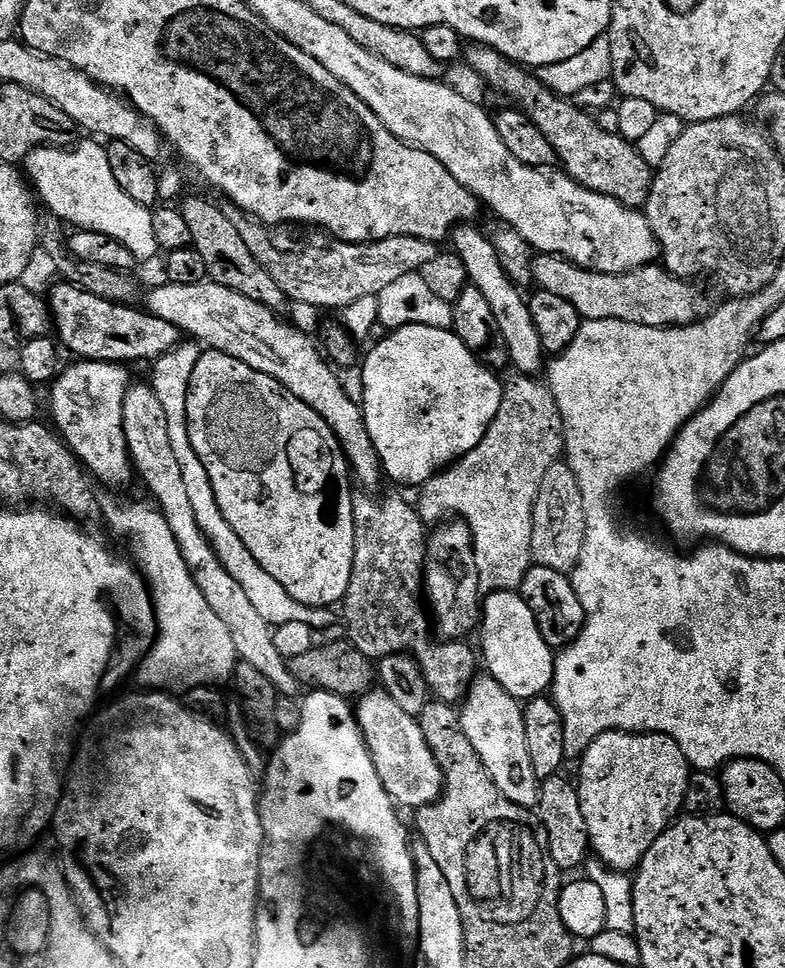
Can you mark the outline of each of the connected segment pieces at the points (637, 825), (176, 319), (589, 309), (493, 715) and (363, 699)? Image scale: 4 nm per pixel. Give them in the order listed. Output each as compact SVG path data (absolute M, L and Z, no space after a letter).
M617 732L602 734L590 742L590 746L579 757L580 801L582 814L586 818L588 839L593 853L596 852L612 870L628 874L639 869L644 855L654 846L656 839L664 835L669 824L681 815L688 789L688 780L693 769L688 763L682 746L672 736L663 732Z
M209 279L193 284L163 283L148 292L146 310L150 315L170 322L185 337L207 346L211 351L225 352L262 374L270 374L270 378L306 402L306 406L313 408L331 426L355 479L368 487L365 489L375 489L372 487L382 480L382 463L366 428L363 407L352 401L351 394L336 377L337 369L326 359L317 342L315 344L294 325L279 320L273 309Z
M540 254L535 257L532 273L535 283L543 291L558 294L566 298L566 302L574 302L584 320L621 320L670 328L674 324L693 324L695 320L703 320L710 311L710 303L695 288L695 283L680 279L659 263L620 274L604 274L580 268L565 256Z
M491 674L477 675L462 704L462 719L466 738L478 750L480 761L492 775L492 780L510 802L535 809L540 803L541 777L536 775L530 758L530 742L526 740L526 722L521 701L512 697Z
M380 686L373 687L371 692L359 697L355 714L364 740L372 749L376 769L397 805L404 807L405 804L411 810L419 810L427 804L436 803L443 796L446 785L444 765L426 738L419 719L405 705L399 704L391 691L384 689L383 692Z

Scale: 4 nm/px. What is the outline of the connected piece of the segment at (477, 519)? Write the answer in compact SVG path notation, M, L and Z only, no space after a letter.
M512 374L509 380L503 381L504 393L502 394L502 406L498 406L498 414L494 414L494 422L490 422L490 426L486 430L486 434L482 438L482 442L478 442L478 446L474 446L474 450L470 450L467 454L460 457L455 464L444 469L443 472L436 473L431 476L427 482L419 489L420 504L418 503L418 511L424 519L425 525L439 525L441 522L447 521L455 514L461 521L468 524L469 530L472 532L473 542L475 544L476 558L480 567L480 587L484 590L495 589L519 589L524 583L529 568L533 567L532 558L532 535L534 534L534 502L538 498L538 490L542 486L542 478L546 478L546 470L550 470L550 466L558 463L564 456L564 423L560 417L558 410L558 402L554 398L552 389L548 387L543 379L537 378L532 374Z

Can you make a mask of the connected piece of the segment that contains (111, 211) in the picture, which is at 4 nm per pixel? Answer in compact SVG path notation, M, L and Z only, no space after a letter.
M81 139L75 146L36 148L22 161L23 171L39 203L43 207L45 204L55 219L65 225L73 224L73 229L98 230L98 234L106 234L122 242L122 246L126 246L126 250L130 250L137 261L154 259L161 249L158 238L154 238L151 211L139 205L118 186L107 162L107 147L95 139L84 139L88 140Z

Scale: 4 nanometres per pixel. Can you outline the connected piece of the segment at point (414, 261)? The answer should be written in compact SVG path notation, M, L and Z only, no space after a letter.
M235 206L227 209L230 222L238 230L242 242L250 249L250 254L270 270L270 278L278 282L289 301L309 304L312 308L337 308L343 310L358 298L379 297L390 282L406 278L406 274L419 272L430 258L434 258L438 248L431 240L417 236L388 236L385 240L369 240L367 244L345 244L343 240L333 239L324 248L304 248L301 252L294 249L279 248L272 241L267 227L259 220Z

